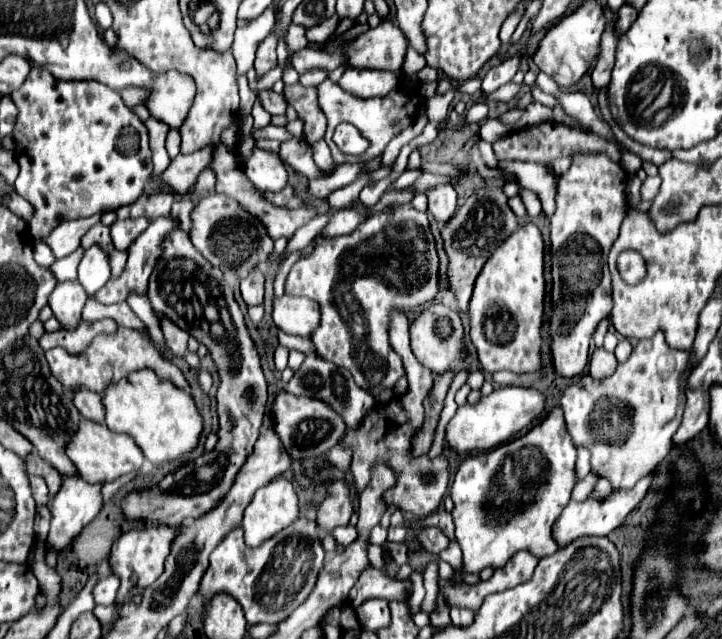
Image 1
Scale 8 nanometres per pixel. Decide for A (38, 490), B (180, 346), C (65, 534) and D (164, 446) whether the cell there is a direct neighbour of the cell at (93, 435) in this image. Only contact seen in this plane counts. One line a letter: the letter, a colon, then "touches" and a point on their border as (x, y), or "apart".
A: apart
B: apart
C: touches (87, 480)
D: touches (127, 435)

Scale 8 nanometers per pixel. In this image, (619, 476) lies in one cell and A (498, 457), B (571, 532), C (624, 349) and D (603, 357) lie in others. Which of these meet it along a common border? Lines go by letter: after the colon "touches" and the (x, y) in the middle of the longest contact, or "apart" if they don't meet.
A: touches (566, 427)
B: touches (635, 482)
C: touches (629, 356)
D: touches (602, 378)

